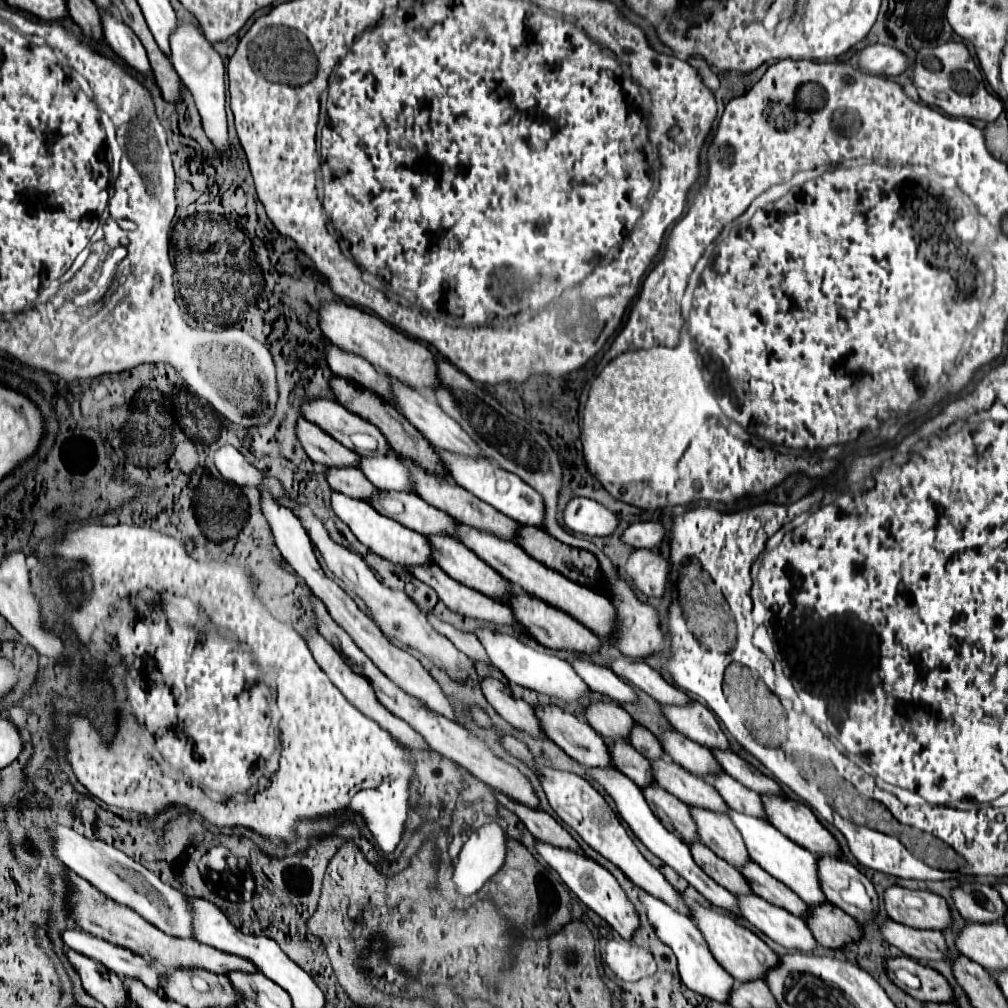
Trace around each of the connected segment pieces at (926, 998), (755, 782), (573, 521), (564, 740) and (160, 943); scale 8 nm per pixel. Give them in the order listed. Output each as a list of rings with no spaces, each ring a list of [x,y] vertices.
[[[889,958],[887,960],[887,968],[891,972],[895,970],[907,970],[911,974],[915,974],[921,980],[921,988],[919,992],[909,992],[913,998],[917,998],[919,1002],[955,1002],[955,992],[949,986],[949,982],[933,968],[919,964],[913,958]]]
[[[713,750],[713,754],[715,754],[715,758],[719,760],[719,764],[723,766],[723,770],[729,776],[733,776],[735,780],[739,780],[749,790],[755,790],[759,796],[763,796],[763,794],[783,794],[781,786],[773,778],[767,778],[765,774],[761,774],[749,762],[741,760],[735,752]]]
[[[573,498],[563,512],[563,522],[577,534],[599,538],[611,536],[619,526],[619,518],[611,510],[589,498]]]
[[[557,706],[537,708],[535,712],[543,722],[541,726],[545,734],[581,766],[615,768],[603,736],[597,734],[587,722],[581,722]]]
[[[69,872],[69,882],[71,882],[71,896],[69,896],[69,906],[73,908],[75,920],[79,928],[91,932],[93,936],[99,936],[107,942],[115,942],[117,946],[129,948],[141,956],[151,956],[157,960],[161,966],[167,970],[173,968],[201,968],[201,970],[211,970],[215,974],[229,974],[231,970],[243,970],[243,972],[259,972],[247,958],[239,958],[235,954],[223,954],[211,946],[203,946],[201,942],[195,942],[191,938],[173,938],[157,930],[153,924],[143,920],[137,912],[133,912],[127,906],[115,904],[111,898],[103,896],[95,886],[91,886],[87,880],[79,878],[75,872]]]

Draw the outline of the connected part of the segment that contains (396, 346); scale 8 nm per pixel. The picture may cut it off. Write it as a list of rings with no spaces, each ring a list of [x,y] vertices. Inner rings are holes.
[[[331,302],[321,306],[321,330],[331,342],[343,346],[343,350],[351,350],[353,354],[367,358],[367,362],[371,362],[371,366],[375,366],[377,370],[391,374],[391,378],[399,378],[399,382],[407,382],[407,386],[415,390],[435,390],[435,386],[439,384],[437,362],[433,360],[433,354],[423,344],[407,338],[405,334],[399,334],[377,316],[365,314],[359,308],[347,306],[343,302]]]

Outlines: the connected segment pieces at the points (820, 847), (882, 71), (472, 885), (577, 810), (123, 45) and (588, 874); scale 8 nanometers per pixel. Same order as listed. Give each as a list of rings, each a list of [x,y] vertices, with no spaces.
[[[763,796],[763,804],[769,816],[769,822],[779,828],[789,840],[809,850],[815,856],[835,856],[843,858],[843,850],[835,836],[817,820],[809,806],[789,800]]]
[[[873,44],[861,52],[859,64],[863,70],[879,76],[899,76],[907,70],[909,58],[895,46]]]
[[[483,824],[471,832],[455,864],[455,884],[461,896],[471,896],[503,866],[507,856],[507,836],[497,824]]]
[[[541,768],[539,774],[541,774],[541,784],[547,794],[547,800],[549,800],[551,808],[555,810],[555,814],[567,826],[571,826],[593,850],[597,850],[601,856],[605,856],[607,860],[617,864],[639,888],[647,890],[647,894],[659,898],[661,902],[667,902],[667,906],[669,904],[675,906],[675,910],[681,910],[681,914],[687,914],[687,916],[691,914],[691,910],[687,910],[685,896],[679,890],[675,890],[665,880],[665,876],[643,858],[643,854],[637,850],[637,846],[629,838],[627,830],[623,828],[619,816],[611,810],[611,806],[605,802],[605,798],[585,778],[571,774],[571,772],[553,770],[553,768]]]
[[[101,12],[103,20],[103,32],[107,44],[113,48],[113,52],[133,70],[137,70],[143,76],[153,76],[153,70],[147,60],[147,52],[141,44],[141,40],[133,34],[133,30],[123,24],[115,14],[111,12]]]
[[[537,842],[537,852],[541,854],[541,858],[553,868],[557,870],[557,874],[561,876],[561,880],[569,886],[569,890],[581,900],[585,902],[593,912],[597,912],[601,918],[605,918],[609,922],[609,926],[613,930],[617,930],[625,940],[631,940],[633,934],[641,928],[641,920],[637,916],[637,910],[633,906],[633,902],[629,900],[629,896],[625,894],[625,890],[619,886],[619,882],[613,878],[611,872],[607,872],[603,866],[599,866],[597,862],[583,858],[575,852],[569,850],[561,850],[543,842]]]

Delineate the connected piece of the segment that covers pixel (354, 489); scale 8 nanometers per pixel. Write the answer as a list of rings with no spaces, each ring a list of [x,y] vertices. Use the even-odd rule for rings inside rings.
[[[333,468],[333,470],[327,470],[325,476],[333,490],[345,492],[353,498],[367,500],[371,494],[375,494],[375,486],[371,482],[367,482],[365,474],[357,468],[341,468],[341,470]]]

